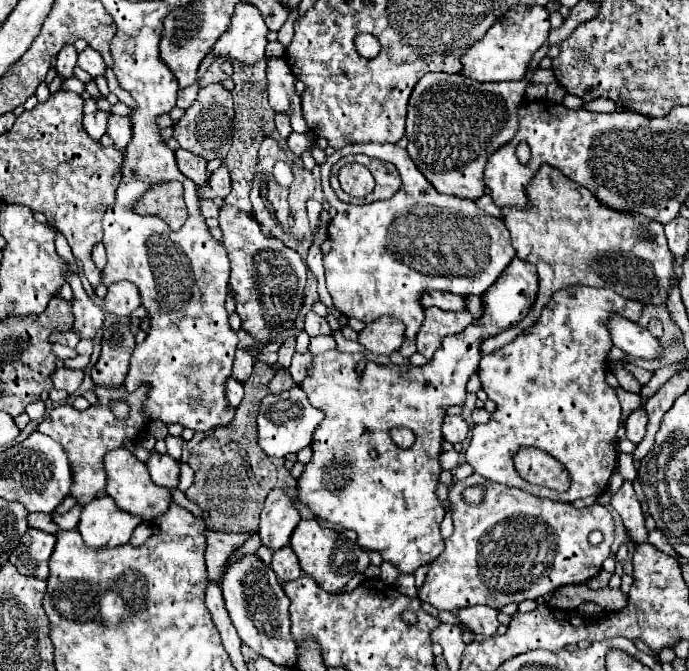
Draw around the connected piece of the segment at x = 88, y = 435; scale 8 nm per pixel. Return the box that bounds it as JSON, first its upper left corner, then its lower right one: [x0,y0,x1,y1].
[38,386,150,504]

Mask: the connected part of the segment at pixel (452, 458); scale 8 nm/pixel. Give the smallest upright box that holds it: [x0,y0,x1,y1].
[440,450,458,470]

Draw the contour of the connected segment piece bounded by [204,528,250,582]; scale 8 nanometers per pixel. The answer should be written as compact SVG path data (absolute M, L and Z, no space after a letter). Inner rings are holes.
M204 530L206 536L206 566L208 566L208 574L210 578L214 578L216 582L220 582L222 572L224 572L224 558L228 558L230 554L234 554L236 548L240 548L250 536L246 534L228 534L228 532L212 532L212 530Z

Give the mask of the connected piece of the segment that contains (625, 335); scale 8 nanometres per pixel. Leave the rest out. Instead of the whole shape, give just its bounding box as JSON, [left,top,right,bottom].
[608,314,658,358]

